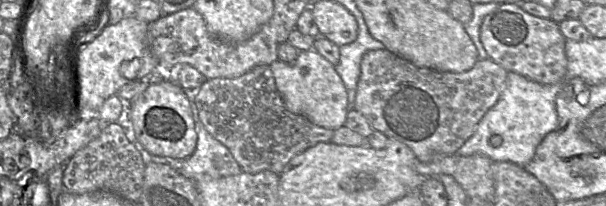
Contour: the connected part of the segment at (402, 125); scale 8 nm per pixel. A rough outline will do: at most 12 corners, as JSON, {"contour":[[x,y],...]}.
{"contour":[[366,52],[353,109],[423,163],[457,153],[508,75]]}

